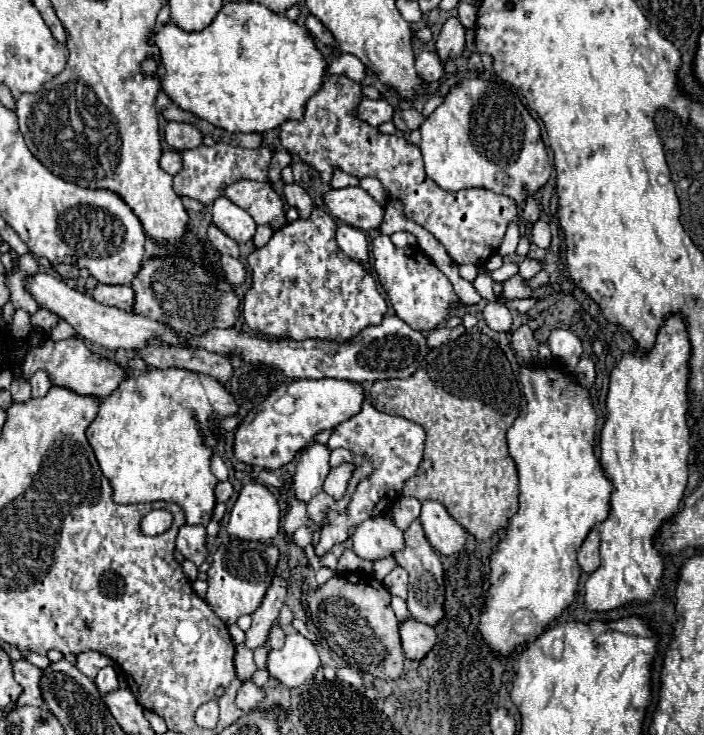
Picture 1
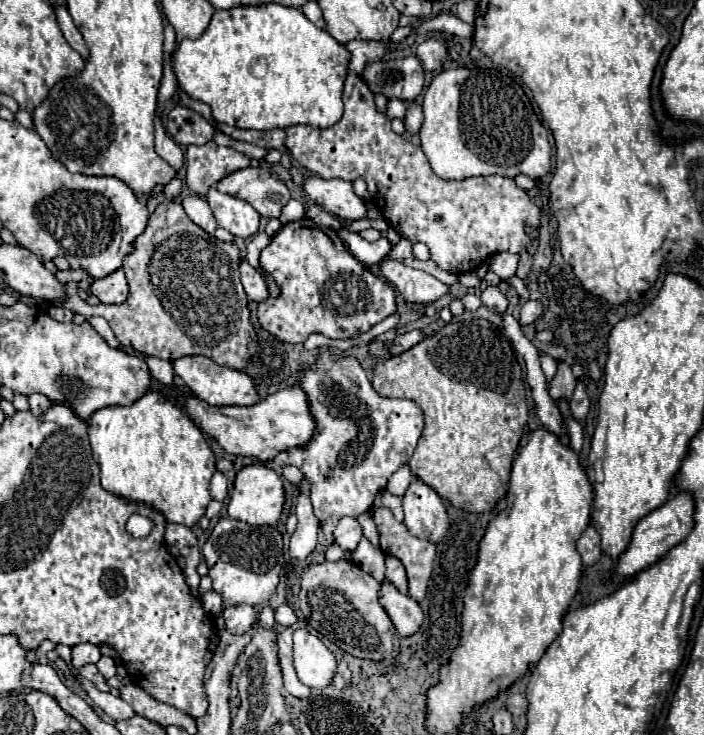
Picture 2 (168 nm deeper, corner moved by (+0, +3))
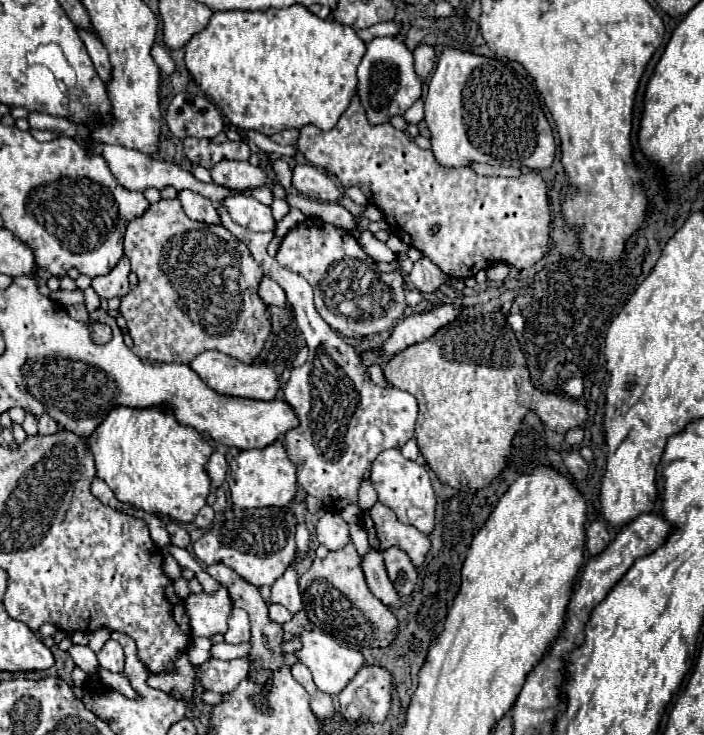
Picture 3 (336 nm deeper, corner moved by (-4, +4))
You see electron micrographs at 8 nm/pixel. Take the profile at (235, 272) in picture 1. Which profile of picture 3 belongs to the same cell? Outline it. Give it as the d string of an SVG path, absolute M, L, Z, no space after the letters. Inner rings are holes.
M263 277L261 285L259 285L259 297L267 303L267 305L275 305L275 307L283 307L287 303L285 291L279 283L275 283L269 277Z

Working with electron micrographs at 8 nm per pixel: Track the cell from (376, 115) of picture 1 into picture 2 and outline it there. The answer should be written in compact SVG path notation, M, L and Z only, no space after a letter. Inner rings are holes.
M389 100L387 104L387 118L393 120L393 118L403 118L405 114L405 104L401 100Z

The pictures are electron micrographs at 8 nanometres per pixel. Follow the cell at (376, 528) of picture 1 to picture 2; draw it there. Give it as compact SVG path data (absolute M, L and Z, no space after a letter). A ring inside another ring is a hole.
M345 516L339 520L339 524L335 528L335 544L353 552L359 546L361 538L363 538L363 528L355 518Z

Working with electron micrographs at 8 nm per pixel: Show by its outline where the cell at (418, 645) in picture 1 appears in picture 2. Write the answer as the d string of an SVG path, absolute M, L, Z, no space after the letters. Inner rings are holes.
M385 582L381 586L379 600L381 600L381 606L385 608L385 612L389 614L391 622L395 624L401 638L413 636L413 632L417 632L421 628L421 624L425 620L421 606L413 598L397 592L397 588L393 588L393 584Z

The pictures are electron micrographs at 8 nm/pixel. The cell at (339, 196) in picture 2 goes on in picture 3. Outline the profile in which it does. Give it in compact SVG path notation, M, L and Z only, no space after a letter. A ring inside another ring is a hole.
M313 165L293 167L293 187L305 197L317 201L337 201L341 197L335 181L327 173L323 173L323 169Z

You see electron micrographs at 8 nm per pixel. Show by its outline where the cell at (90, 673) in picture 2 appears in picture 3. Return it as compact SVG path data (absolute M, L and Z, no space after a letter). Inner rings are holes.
M101 627L101 631L93 631L91 633L91 639L89 639L89 647L97 653L101 647L103 647L103 643L107 641L111 637L111 631L105 631L105 627Z

